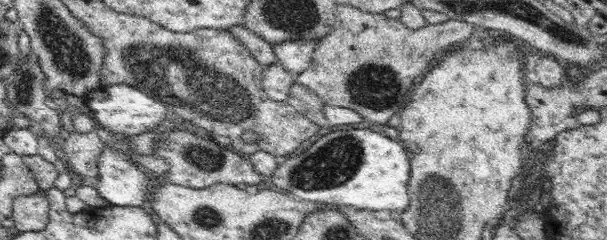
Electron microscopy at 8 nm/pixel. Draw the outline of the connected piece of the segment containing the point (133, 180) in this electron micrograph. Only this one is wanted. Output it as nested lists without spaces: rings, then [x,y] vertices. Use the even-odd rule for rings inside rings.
[[[108,154],[100,168],[100,195],[117,207],[141,207],[148,178],[122,154]]]

